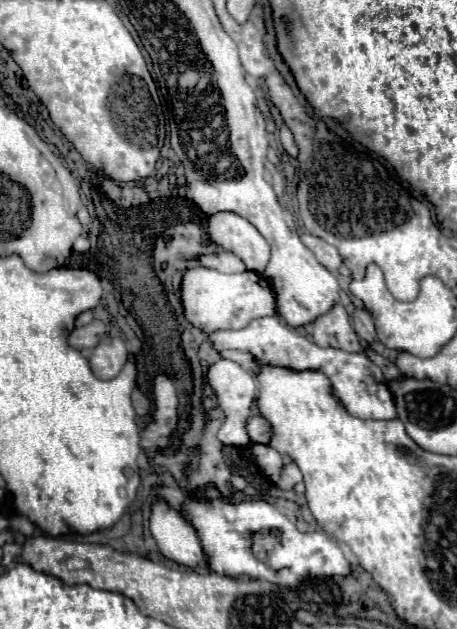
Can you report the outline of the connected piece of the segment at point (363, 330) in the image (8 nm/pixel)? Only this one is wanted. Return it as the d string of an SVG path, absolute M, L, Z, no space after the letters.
M356 309L354 311L354 331L368 345L372 345L376 341L376 335L374 335L376 329L374 329L374 323L372 323L368 311L364 311L364 309Z

